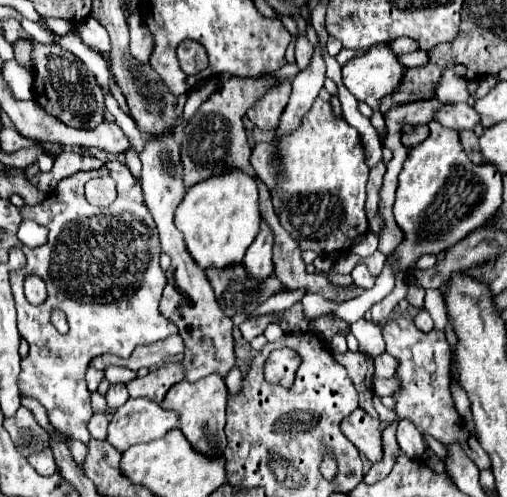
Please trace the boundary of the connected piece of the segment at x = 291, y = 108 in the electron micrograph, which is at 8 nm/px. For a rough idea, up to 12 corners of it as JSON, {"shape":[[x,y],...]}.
{"shape":[[316,45],[310,65],[292,79],[276,135],[294,131],[326,79]]}

